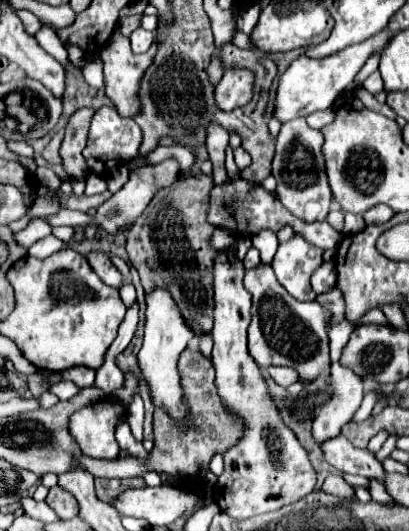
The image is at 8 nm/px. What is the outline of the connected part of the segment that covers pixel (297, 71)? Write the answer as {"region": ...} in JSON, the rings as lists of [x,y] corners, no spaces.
{"region":[[[382,30],[376,36],[372,36],[370,40],[362,42],[362,44],[354,44],[350,48],[344,48],[338,54],[326,56],[324,60],[314,60],[314,58],[306,58],[306,56],[300,56],[298,60],[294,60],[288,66],[288,70],[280,76],[272,116],[284,124],[294,118],[306,118],[318,110],[328,110],[334,104],[334,100],[340,96],[340,92],[344,92],[354,82],[356,74],[360,72],[360,68],[364,66],[368,56],[372,52],[384,48],[388,44],[390,36],[392,36],[390,32]]]}

